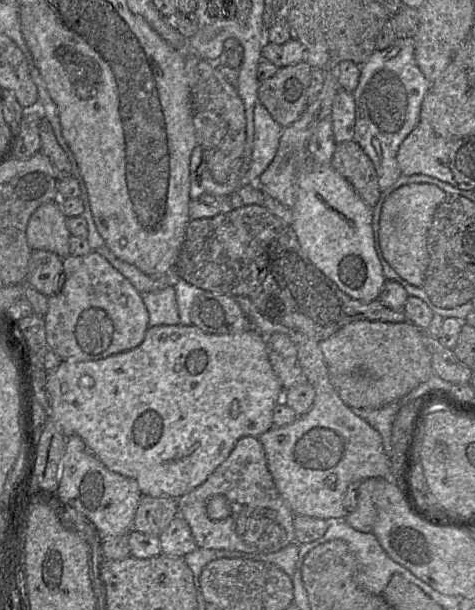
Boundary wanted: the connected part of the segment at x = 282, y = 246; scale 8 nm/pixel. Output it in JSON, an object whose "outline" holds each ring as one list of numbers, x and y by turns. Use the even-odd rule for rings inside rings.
{"outline":[[262,205,233,207,213,217,190,220,175,268,181,278,205,291,232,297,248,297,258,311,272,323,300,331,315,342,327,339,343,326,357,320,394,323,407,321,403,310,392,310,379,300,364,303,342,292,310,261,291,225]]}

